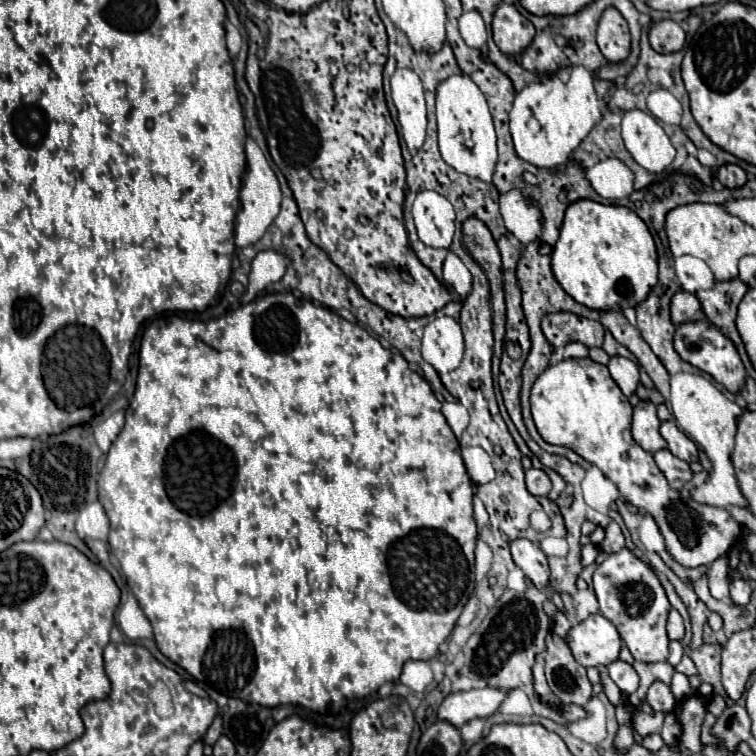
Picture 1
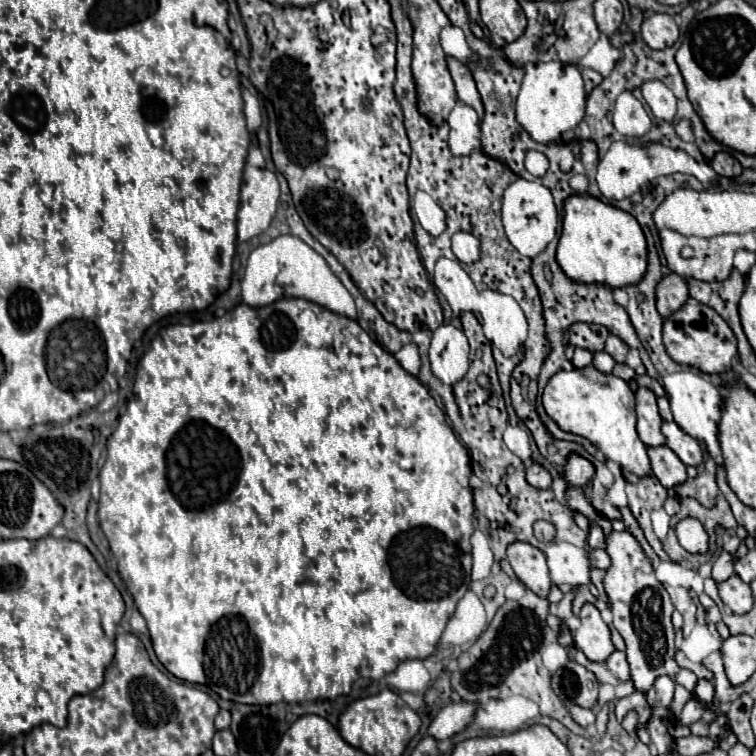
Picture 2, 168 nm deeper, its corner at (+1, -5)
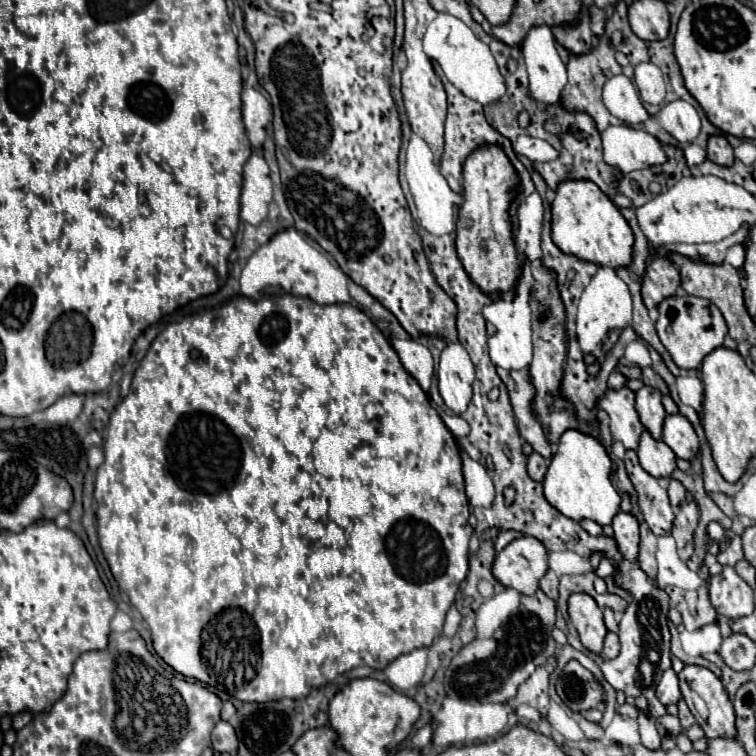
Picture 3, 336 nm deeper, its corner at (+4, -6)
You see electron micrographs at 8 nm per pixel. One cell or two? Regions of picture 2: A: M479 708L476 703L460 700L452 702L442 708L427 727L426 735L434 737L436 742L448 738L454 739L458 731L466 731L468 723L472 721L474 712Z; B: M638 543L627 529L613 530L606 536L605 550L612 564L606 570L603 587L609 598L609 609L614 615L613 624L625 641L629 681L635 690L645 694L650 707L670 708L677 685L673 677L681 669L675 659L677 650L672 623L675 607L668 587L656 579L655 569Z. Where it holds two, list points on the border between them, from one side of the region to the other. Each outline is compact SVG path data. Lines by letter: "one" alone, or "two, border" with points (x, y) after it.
A: one
B: two, border (672, 678), (669, 675), (662, 674), (645, 694)

